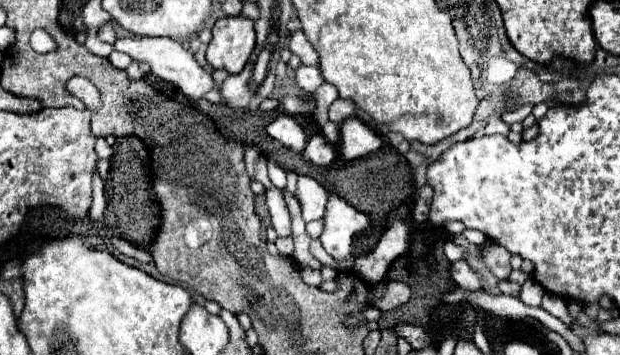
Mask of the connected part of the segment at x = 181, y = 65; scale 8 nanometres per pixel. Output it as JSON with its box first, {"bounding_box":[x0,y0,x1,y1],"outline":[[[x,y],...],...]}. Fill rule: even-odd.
{"bounding_box":[114,37,220,99],"outline":[[[120,37],[114,43],[114,49],[122,51],[122,53],[128,53],[132,59],[150,63],[152,75],[156,75],[156,77],[160,77],[160,79],[164,79],[168,83],[174,83],[190,99],[202,99],[208,91],[220,89],[220,83],[216,83],[212,79],[212,73],[202,69],[200,63],[194,59],[194,55],[176,39],[170,39],[170,37],[144,37],[144,39]]]}

